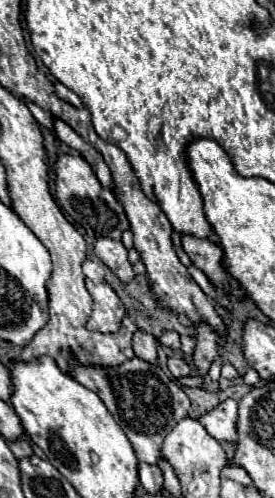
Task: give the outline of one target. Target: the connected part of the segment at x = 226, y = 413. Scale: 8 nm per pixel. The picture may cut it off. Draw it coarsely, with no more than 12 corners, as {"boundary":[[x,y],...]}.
{"boundary":[[237,400],[197,420],[215,440],[237,442]]}

